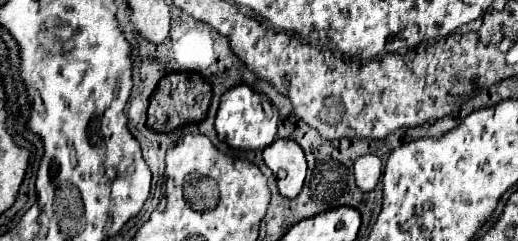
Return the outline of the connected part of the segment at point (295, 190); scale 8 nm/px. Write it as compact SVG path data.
M273 140L273 144L263 150L263 160L273 174L279 170L285 172L285 178L277 180L279 192L285 198L295 198L301 192L307 174L307 162L301 146L293 140Z

